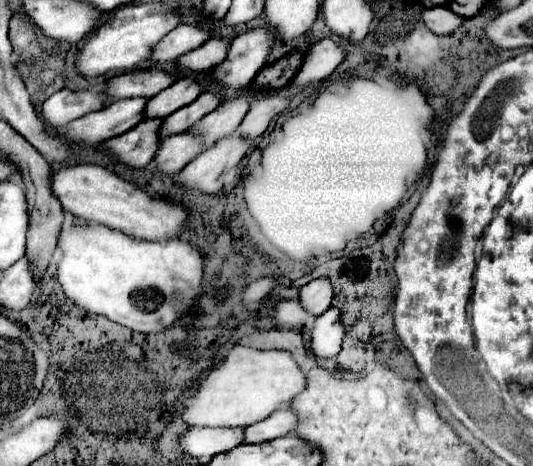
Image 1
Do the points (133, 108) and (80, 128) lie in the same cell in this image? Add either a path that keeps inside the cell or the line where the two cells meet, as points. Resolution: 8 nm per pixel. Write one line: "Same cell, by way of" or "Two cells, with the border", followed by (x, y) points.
Same cell, by way of (106, 122)

